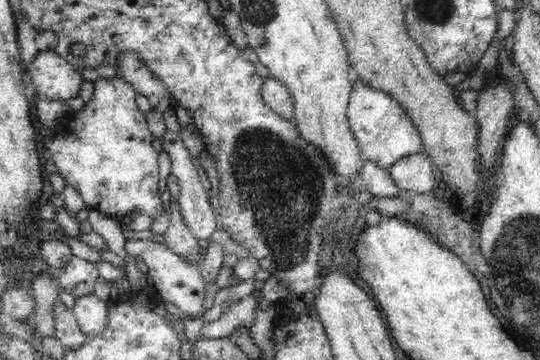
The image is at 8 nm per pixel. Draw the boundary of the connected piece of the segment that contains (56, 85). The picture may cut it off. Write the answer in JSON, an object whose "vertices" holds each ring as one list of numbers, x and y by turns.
{"vertices":[[55,50,38,52,27,65,26,75,38,96,66,102,80,96,80,86,84,81,81,72,58,56]]}

